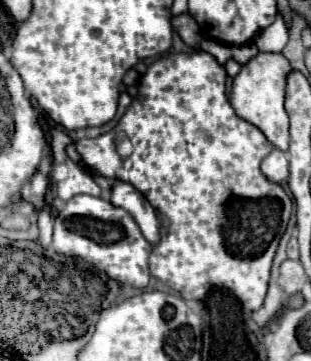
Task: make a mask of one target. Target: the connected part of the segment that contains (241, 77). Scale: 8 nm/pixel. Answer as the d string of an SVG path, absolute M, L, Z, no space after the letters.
M257 53L243 65L241 73L233 79L229 97L229 103L233 105L235 113L241 119L259 127L265 133L265 137L281 151L289 149L289 117L283 107L289 71L289 61L281 53Z

